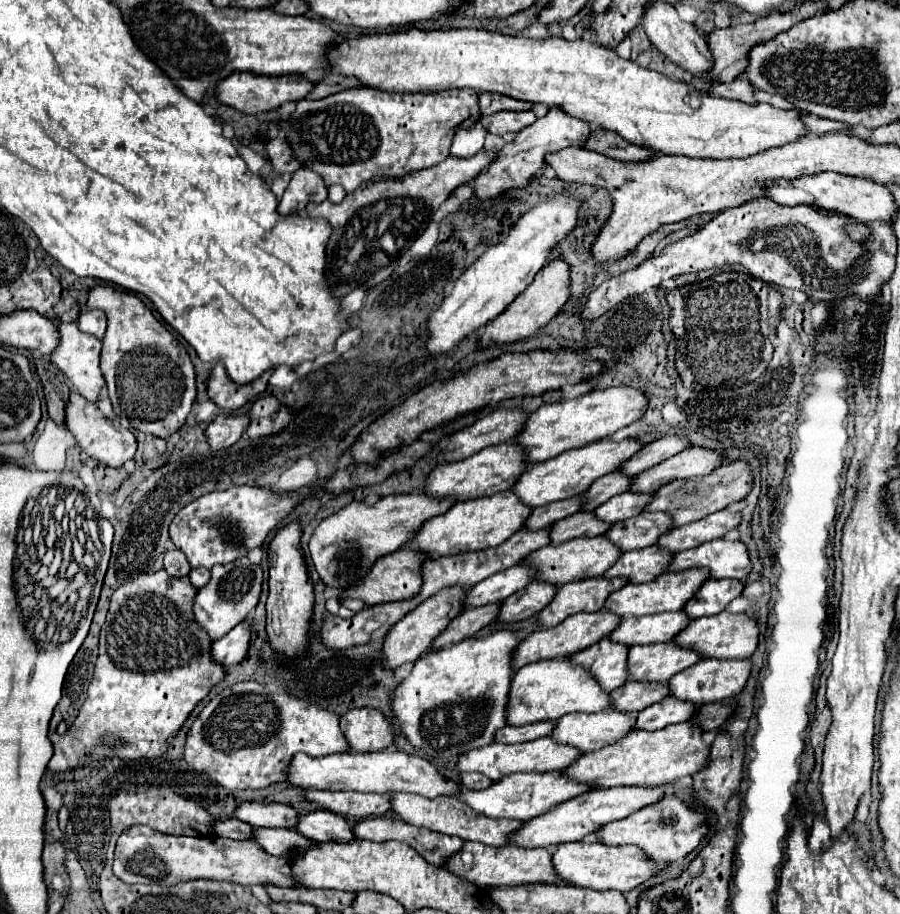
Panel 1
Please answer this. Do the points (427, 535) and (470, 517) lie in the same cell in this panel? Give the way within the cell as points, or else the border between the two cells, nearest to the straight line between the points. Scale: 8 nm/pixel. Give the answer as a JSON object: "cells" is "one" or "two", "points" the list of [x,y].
{"cells":"one","points":[[447,526]]}

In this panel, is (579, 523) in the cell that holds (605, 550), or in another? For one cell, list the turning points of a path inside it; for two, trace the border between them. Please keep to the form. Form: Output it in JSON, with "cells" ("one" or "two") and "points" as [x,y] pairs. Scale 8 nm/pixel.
{"cells":"two","points":[[550,544],[560,545],[561,543],[566,543],[567,541],[569,541],[569,539],[576,539],[577,537],[598,537],[599,535],[605,534]]}

